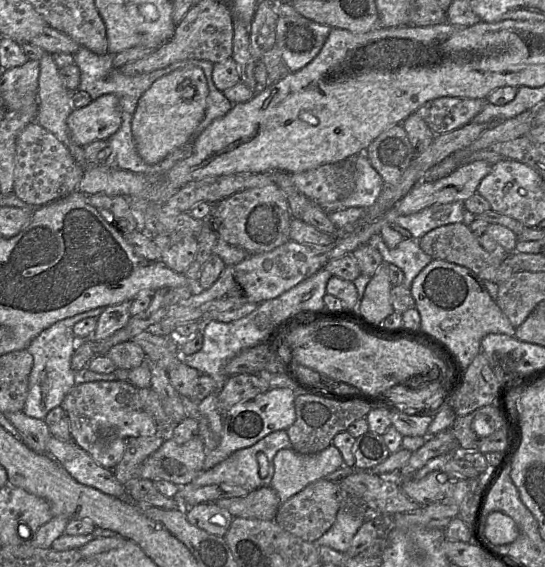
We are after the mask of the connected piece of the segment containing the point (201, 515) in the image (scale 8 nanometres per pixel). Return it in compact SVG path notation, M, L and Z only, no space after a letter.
M215 502L194 505L186 511L188 522L207 533L224 537L234 517Z

